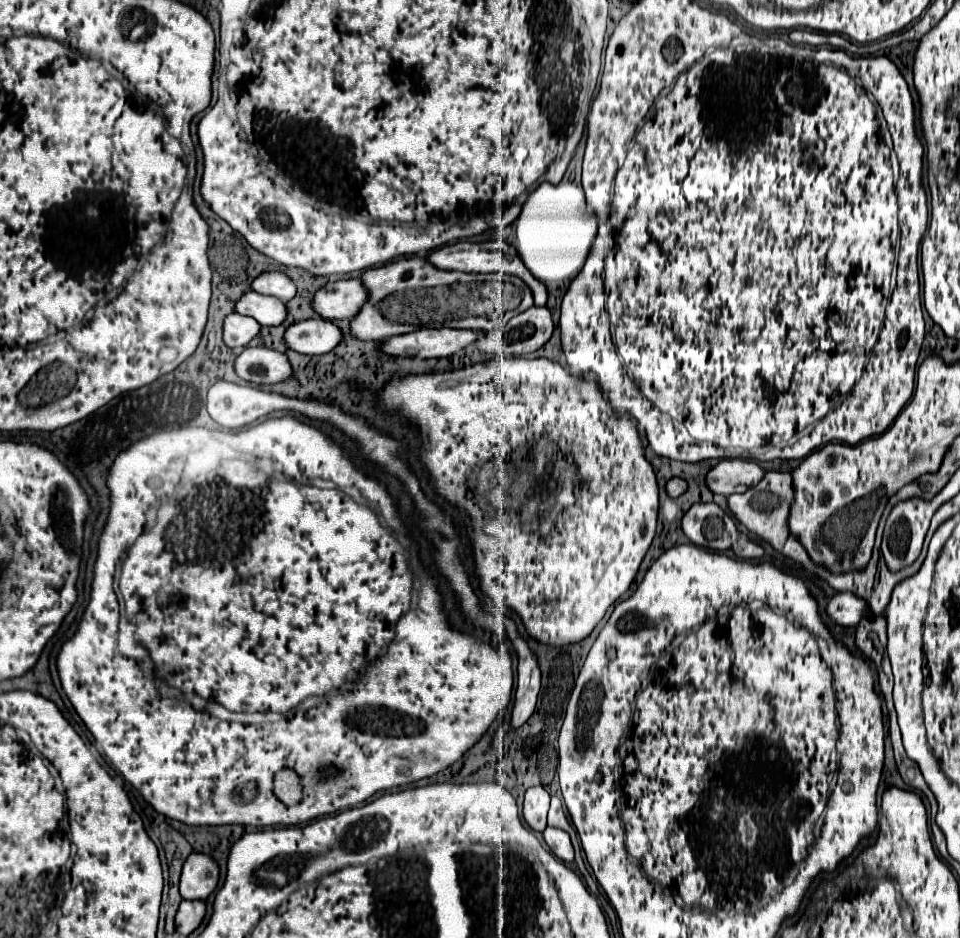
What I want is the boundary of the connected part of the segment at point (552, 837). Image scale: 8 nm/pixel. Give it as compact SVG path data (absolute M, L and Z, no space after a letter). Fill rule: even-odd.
M547 827L543 831L543 837L545 837L545 843L555 857L559 857L565 863L573 861L573 845L571 845L571 839L565 831L561 831L557 827Z

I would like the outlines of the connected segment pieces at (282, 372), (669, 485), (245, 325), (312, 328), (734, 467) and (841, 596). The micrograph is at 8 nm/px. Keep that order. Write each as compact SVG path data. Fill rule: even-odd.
M245 347L235 359L235 373L255 385L271 385L289 377L289 361L285 353L267 347Z
M671 477L671 479L665 483L665 489L667 489L667 495L669 495L669 497L679 497L679 495L687 489L687 483L685 483L681 477Z
M231 313L223 323L223 343L227 347L245 347L259 335L261 325L253 317Z
M307 319L289 325L283 341L291 351L303 355L325 355L341 341L341 331L331 321Z
M721 459L715 467L711 467L705 475L705 485L709 491L719 495L743 493L753 487L765 471L753 463L743 459Z
M837 593L835 597L829 599L825 613L833 623L849 627L849 625L857 625L859 619L863 617L863 613L869 615L869 609L853 593Z

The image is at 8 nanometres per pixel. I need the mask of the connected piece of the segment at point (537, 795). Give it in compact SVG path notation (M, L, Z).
M543 787L527 789L523 817L533 831L543 831L547 827L547 811L549 811L549 793Z

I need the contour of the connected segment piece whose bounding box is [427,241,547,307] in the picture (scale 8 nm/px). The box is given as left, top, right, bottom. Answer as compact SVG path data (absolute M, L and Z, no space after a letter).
M459 241L459 243L449 243L443 245L435 251L429 253L427 261L441 269L441 271L463 271L463 273L507 273L507 275L515 275L519 279L525 281L525 285L529 285L531 293L533 293L533 301L535 305L545 305L547 301L547 289L541 281L533 279L533 275L529 275L529 269L521 263L517 251L507 245L505 241L485 241L485 243L469 243L469 241Z

